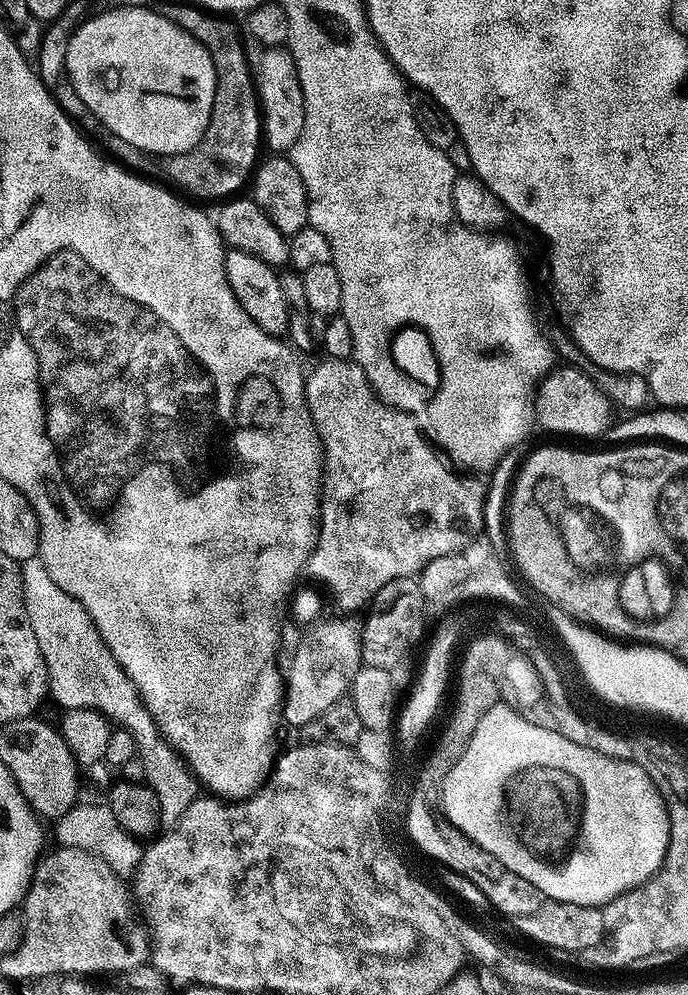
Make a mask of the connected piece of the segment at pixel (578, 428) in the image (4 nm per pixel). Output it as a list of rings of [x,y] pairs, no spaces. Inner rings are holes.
[[[571,366],[553,367],[552,371],[540,381],[534,401],[534,420],[548,432],[561,432],[564,436],[600,436],[603,437],[614,424],[614,405],[605,392],[582,370]]]

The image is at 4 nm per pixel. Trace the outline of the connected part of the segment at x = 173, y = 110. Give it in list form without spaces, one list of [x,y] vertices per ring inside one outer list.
[[[111,10],[99,11],[96,20],[92,18],[85,19],[79,28],[73,32],[69,38],[69,50],[66,51],[65,73],[67,81],[72,84],[78,97],[86,102],[86,106],[92,114],[100,112],[98,120],[100,123],[108,120],[105,126],[107,133],[123,138],[132,136],[131,146],[141,148],[143,144],[156,144],[156,153],[158,156],[173,156],[180,152],[180,144],[189,144],[192,148],[200,141],[200,134],[206,130],[208,125],[208,109],[214,106],[214,94],[216,93],[216,71],[214,62],[208,59],[206,46],[195,43],[191,36],[185,34],[178,28],[174,21],[161,18],[158,13],[151,10]]]

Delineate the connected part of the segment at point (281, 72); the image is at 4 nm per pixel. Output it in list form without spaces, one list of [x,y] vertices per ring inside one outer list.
[[[287,47],[264,48],[261,53],[260,65],[254,68],[254,87],[262,113],[262,140],[267,147],[269,144],[273,148],[273,153],[284,154],[294,146],[294,142],[298,142],[298,134],[302,134],[302,82],[298,82],[298,70]]]

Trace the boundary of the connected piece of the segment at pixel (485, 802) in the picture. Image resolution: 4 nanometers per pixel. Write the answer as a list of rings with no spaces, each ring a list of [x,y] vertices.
[[[500,703],[504,704],[494,706],[492,704],[486,708],[465,746],[465,753],[458,758],[457,764],[439,785],[438,802],[440,806],[444,806],[447,821],[465,837],[475,841],[477,846],[482,847],[488,854],[494,854],[506,870],[518,874],[518,877],[522,878],[525,884],[532,885],[541,897],[557,900],[560,903],[577,903],[582,907],[600,908],[609,904],[614,898],[618,898],[623,892],[628,892],[648,881],[664,864],[670,826],[664,799],[660,797],[660,791],[654,786],[650,774],[646,774],[643,763],[635,764],[630,760],[616,760],[586,746],[580,746],[564,737],[555,727],[543,728],[534,726],[534,722],[526,722],[526,718],[519,716],[511,703]]]

